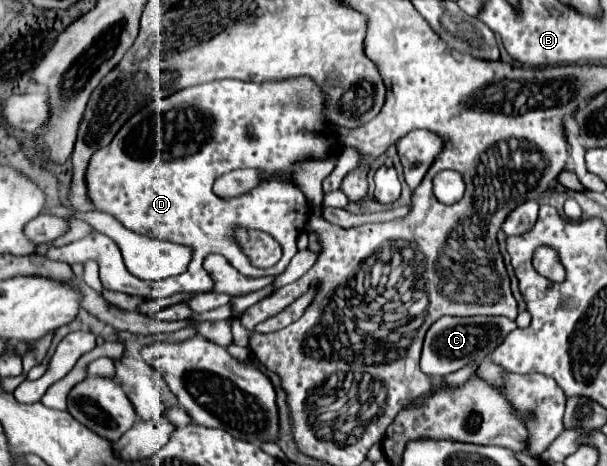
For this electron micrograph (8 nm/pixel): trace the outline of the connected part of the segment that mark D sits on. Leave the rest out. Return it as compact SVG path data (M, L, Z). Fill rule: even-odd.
M293 78L293 80L269 82L269 84L217 80L217 82L207 82L201 86L179 90L173 96L167 96L161 100L153 100L151 104L141 108L135 116L131 116L127 124L123 124L123 128L115 134L115 138L111 140L111 144L107 144L107 148L91 156L85 172L87 196L89 196L89 202L95 206L95 210L111 214L127 230L133 230L135 234L191 246L193 256L187 270L167 280L157 280L157 282L139 280L125 268L119 246L109 236L97 230L91 230L87 236L67 246L49 248L45 256L51 256L51 260L63 260L65 264L71 264L71 266L93 260L99 264L99 278L105 290L115 290L115 292L141 296L141 298L167 298L177 292L211 290L213 282L207 270L203 268L203 260L207 254L213 254L213 252L223 254L233 268L237 268L243 276L249 276L249 278L281 274L291 262L293 254L297 252L297 244L295 244L297 236L305 228L311 216L309 202L303 196L303 192L295 184L283 180L281 174L283 170L291 168L295 162L303 158L325 156L335 146L335 134L327 128L323 108L325 108L325 96L319 92L319 88L311 78ZM237 168L263 168L269 172L269 178L261 186L257 186L251 192L251 196L239 196L231 200L223 200L215 196L213 182L219 176ZM235 226L269 232L273 238L277 238L277 242L283 248L281 260L275 266L265 270L251 266L249 258L241 252L239 244L233 238Z

